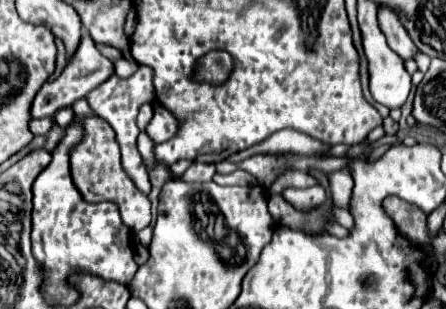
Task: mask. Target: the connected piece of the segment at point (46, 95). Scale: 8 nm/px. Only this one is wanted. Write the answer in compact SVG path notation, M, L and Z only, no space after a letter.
M85 32L85 34L83 34L83 40L81 40L81 44L79 44L79 48L77 48L77 52L75 52L75 56L67 62L67 66L65 66L65 70L61 72L61 76L55 78L53 84L51 84L51 82L45 82L45 84L41 86L41 90L37 92L37 96L35 96L35 100L33 100L33 108L31 108L33 118L53 116L55 110L59 110L59 108L63 108L63 106L71 106L77 98L87 96L89 90L95 90L99 84L103 84L111 74L113 74L113 62L111 62L109 58L105 58L105 56L97 50L95 42L93 42L91 36Z

